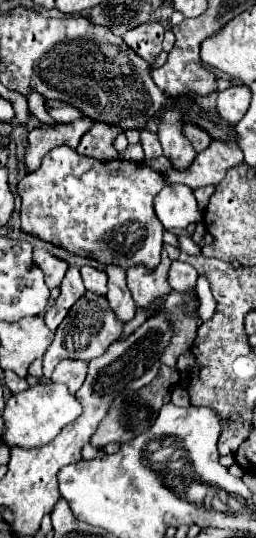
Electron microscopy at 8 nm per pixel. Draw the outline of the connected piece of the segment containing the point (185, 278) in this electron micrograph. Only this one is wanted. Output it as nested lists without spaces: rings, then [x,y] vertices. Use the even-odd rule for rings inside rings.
[[[174,261],[170,267],[170,273],[168,273],[170,285],[180,293],[192,291],[196,285],[196,277],[198,277],[198,273],[194,271],[194,267],[190,267],[188,263],[180,263],[180,261]]]

